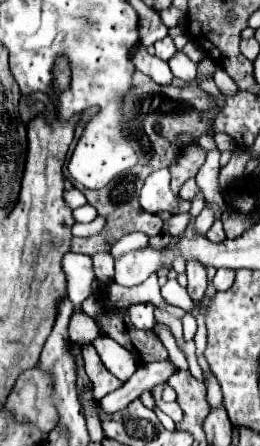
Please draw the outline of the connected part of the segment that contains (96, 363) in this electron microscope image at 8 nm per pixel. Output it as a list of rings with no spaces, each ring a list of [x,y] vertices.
[[[84,346],[82,356],[84,356],[84,368],[86,368],[86,374],[90,378],[92,392],[94,392],[96,400],[104,398],[108,392],[122,386],[122,382],[104,368],[102,360],[98,358],[98,354],[96,354],[96,350],[92,346]]]

